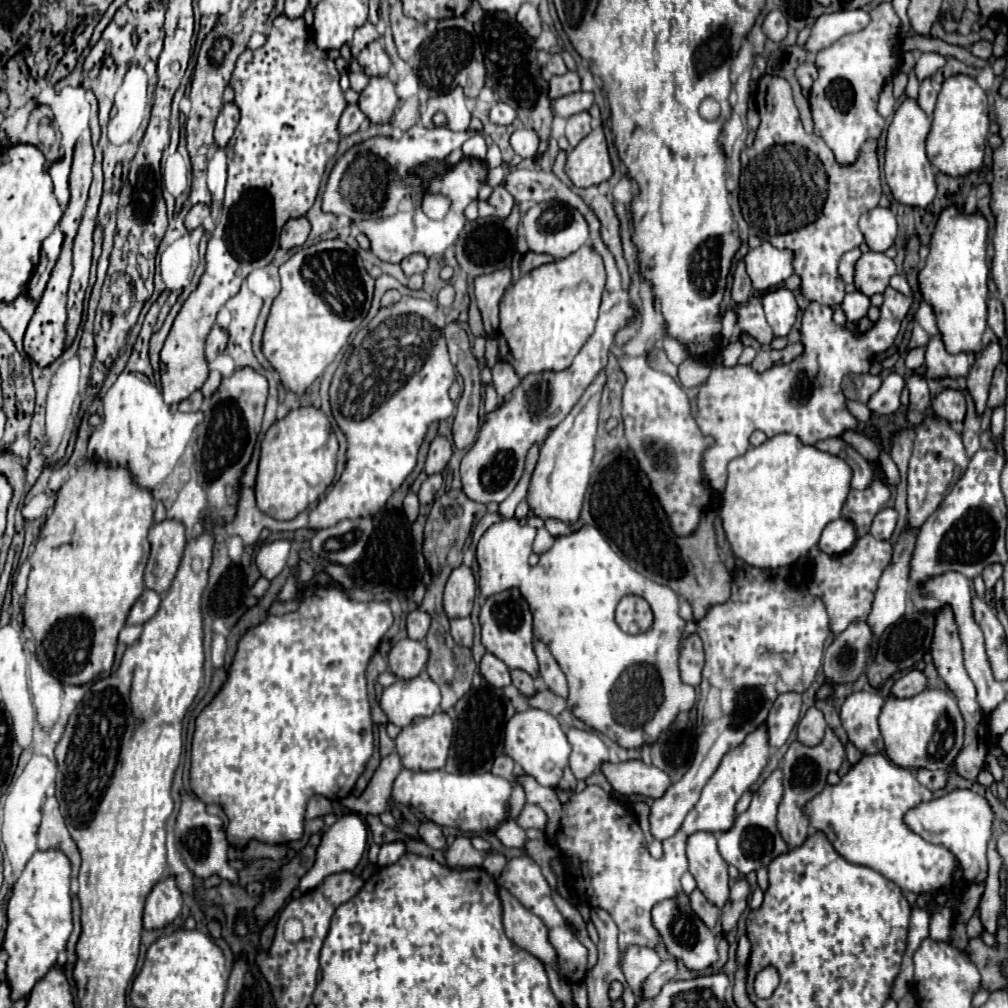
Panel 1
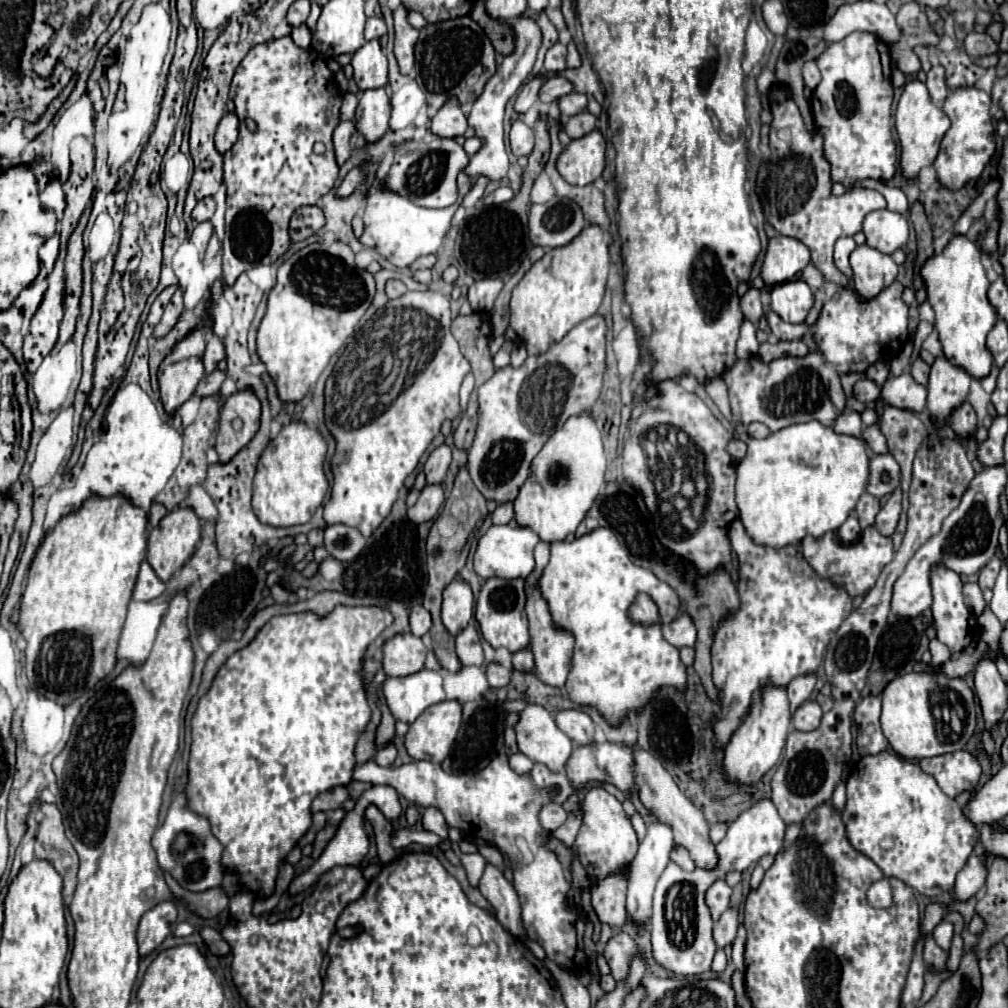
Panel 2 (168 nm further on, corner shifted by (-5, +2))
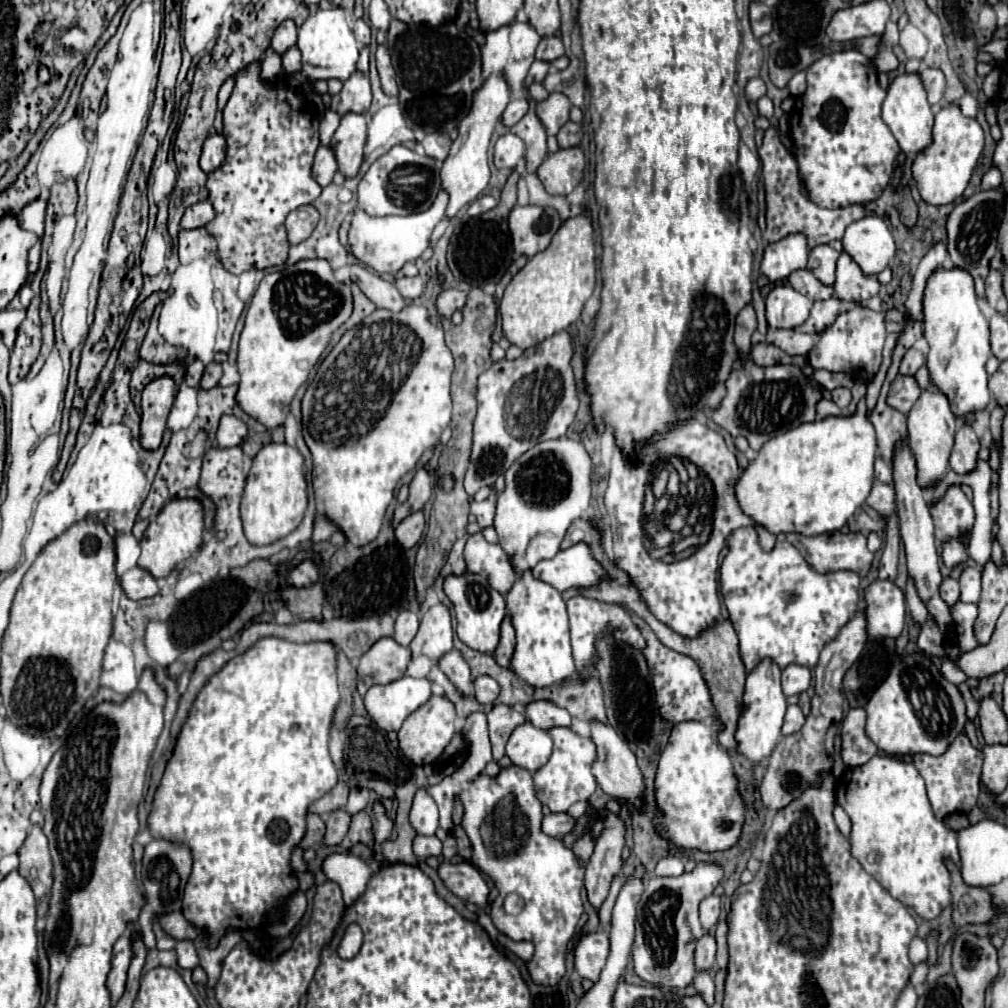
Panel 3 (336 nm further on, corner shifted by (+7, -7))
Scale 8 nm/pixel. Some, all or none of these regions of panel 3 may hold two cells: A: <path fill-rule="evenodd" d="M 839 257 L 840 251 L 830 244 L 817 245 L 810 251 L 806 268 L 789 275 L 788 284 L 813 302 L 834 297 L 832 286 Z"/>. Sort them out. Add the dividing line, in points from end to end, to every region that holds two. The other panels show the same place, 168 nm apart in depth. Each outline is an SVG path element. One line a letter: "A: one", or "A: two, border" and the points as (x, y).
A: two, border (806, 267), (820, 282), (831, 286)

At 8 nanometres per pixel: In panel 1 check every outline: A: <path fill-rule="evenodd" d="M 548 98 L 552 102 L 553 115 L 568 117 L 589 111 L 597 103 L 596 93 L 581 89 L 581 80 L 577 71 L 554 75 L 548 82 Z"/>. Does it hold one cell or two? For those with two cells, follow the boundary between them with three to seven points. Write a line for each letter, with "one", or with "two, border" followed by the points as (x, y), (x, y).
A: two, border (581, 89), (562, 95), (552, 102)

